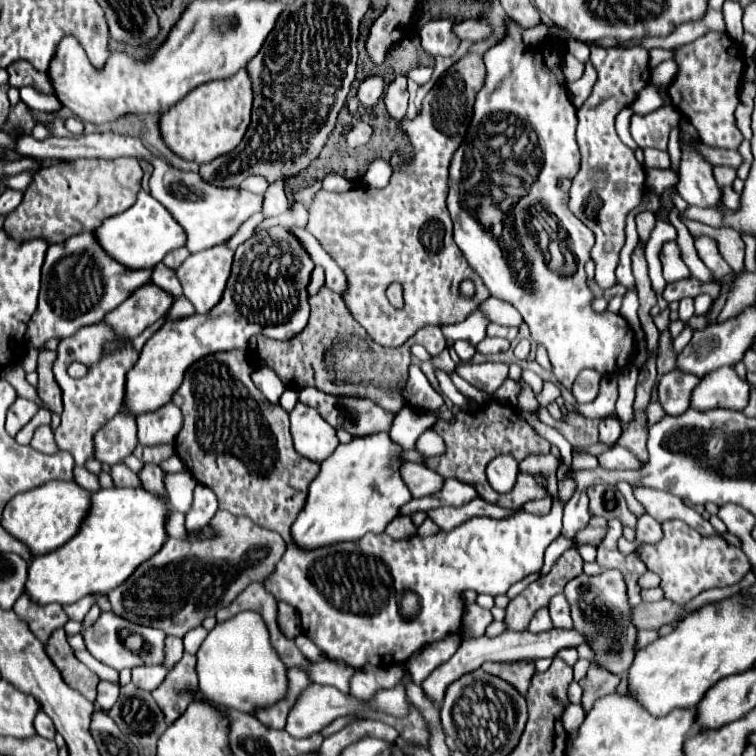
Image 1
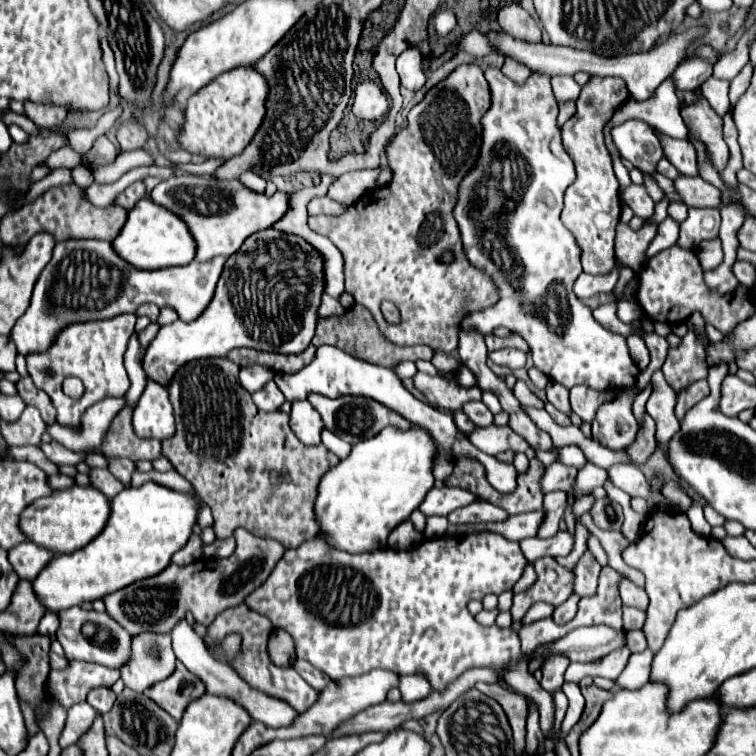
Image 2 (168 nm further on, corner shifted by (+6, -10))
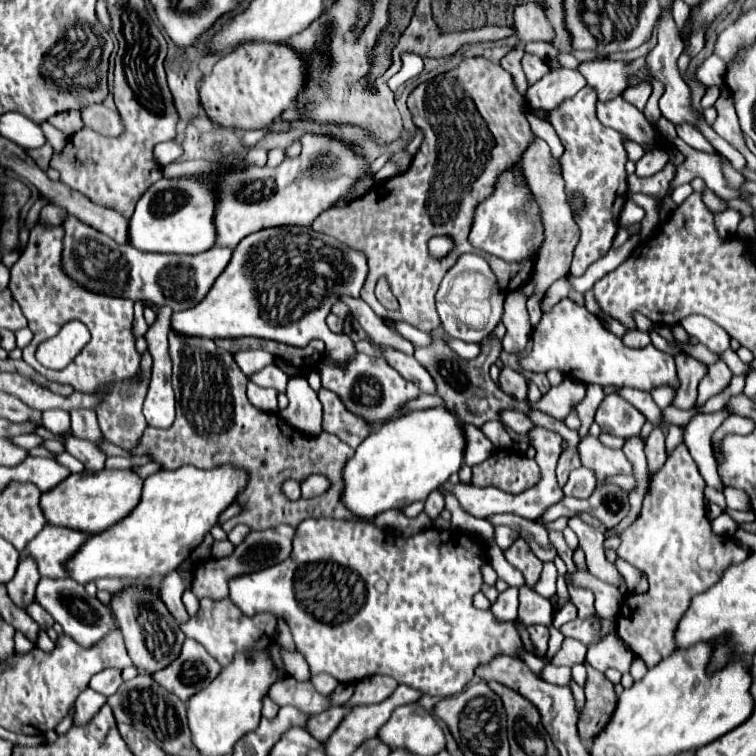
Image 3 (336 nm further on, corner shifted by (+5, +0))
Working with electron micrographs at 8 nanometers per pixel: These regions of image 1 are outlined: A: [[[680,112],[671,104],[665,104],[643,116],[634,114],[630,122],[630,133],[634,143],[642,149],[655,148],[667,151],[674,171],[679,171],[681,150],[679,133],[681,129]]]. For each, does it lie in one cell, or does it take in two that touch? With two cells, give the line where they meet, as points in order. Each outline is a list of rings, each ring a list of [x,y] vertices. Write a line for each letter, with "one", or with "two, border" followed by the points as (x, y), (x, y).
A: two, border (678, 127), (674, 127), (667, 136), (667, 150)

